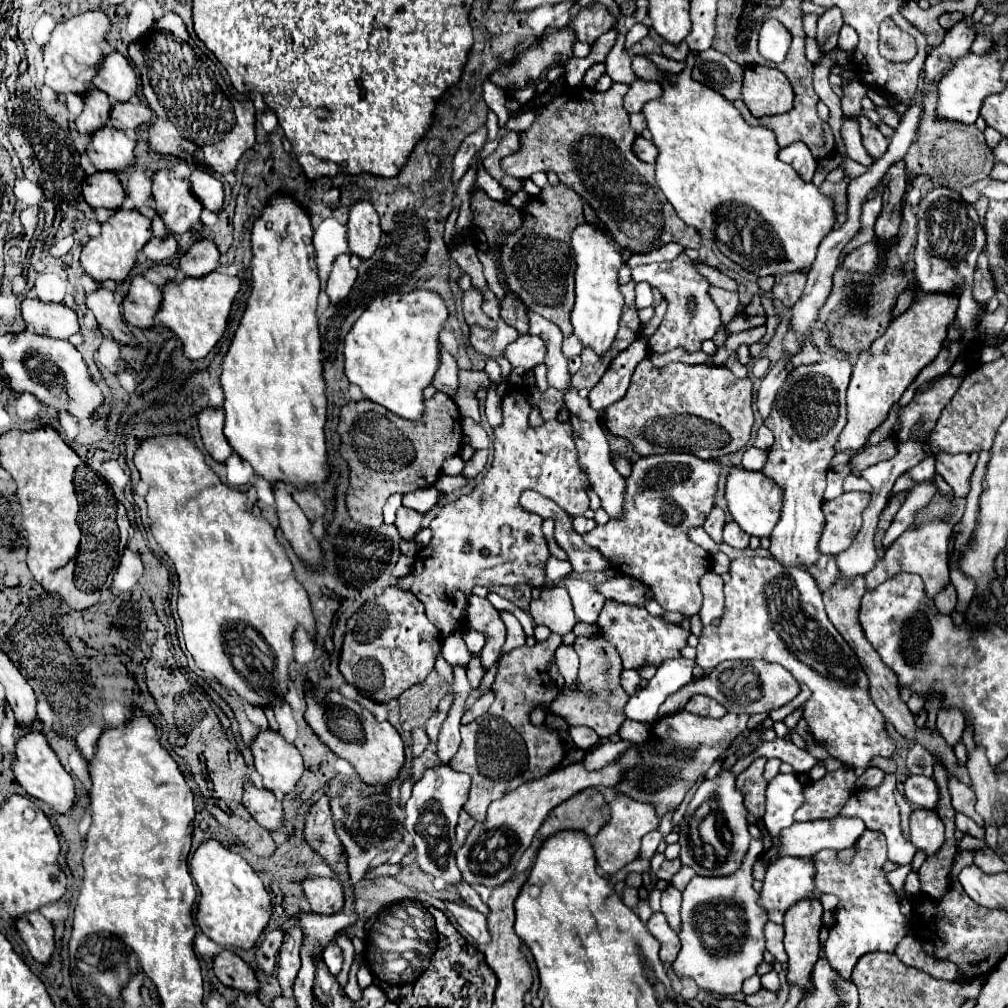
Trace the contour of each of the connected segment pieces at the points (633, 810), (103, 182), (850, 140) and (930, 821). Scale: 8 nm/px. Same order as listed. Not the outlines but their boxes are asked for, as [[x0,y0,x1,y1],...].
[[594,795,658,875],[82,171,124,209],[840,117,872,167],[910,809,944,857]]

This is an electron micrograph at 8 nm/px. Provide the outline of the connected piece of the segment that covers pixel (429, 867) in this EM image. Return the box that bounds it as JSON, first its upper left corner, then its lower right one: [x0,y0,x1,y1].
[406,765,470,887]

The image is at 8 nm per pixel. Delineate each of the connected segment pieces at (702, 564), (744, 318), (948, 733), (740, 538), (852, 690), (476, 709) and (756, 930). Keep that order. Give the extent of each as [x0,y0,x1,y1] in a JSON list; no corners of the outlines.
[[584,453,718,617],[722,311,766,335],[936,709,964,749],[722,521,750,549],[624,555,894,767],[462,691,494,725],[672,837,768,995]]

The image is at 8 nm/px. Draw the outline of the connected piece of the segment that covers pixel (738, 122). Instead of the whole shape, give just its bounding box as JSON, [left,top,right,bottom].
[642,57,836,277]

